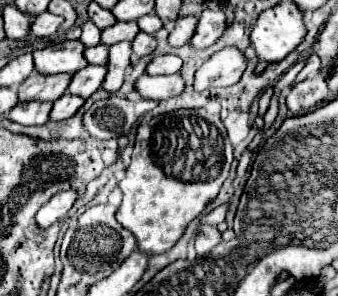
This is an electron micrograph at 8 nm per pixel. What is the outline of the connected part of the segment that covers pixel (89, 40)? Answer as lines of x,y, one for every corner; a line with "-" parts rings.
87,20
85,24
83,24
83,34
81,34
81,38
79,38
85,46
97,46
99,42
101,42
101,30
91,22
91,20

